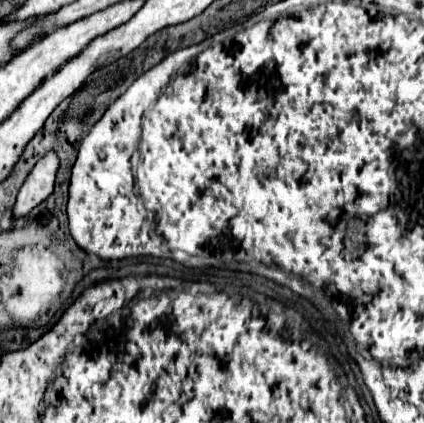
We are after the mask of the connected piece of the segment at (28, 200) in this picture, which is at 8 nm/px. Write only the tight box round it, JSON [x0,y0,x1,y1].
[13,151,59,217]

